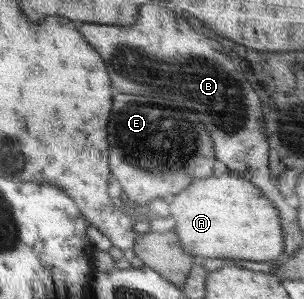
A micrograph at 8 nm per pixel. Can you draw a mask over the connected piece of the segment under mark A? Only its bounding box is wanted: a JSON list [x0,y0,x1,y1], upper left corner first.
[169,172,284,262]

